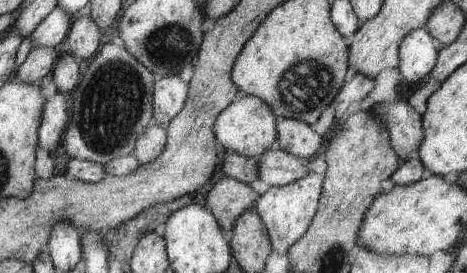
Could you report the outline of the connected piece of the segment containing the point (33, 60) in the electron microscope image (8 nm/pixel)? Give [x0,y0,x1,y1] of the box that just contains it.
[17,47,58,82]

